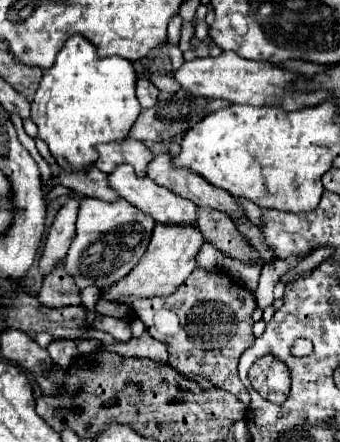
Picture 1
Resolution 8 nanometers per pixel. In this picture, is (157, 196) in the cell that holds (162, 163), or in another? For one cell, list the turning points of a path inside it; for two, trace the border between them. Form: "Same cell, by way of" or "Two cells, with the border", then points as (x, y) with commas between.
Two cells, with the border (147, 174), (159, 186), (170, 188), (170, 191), (173, 191), (176, 195), (181, 195), (183, 198), (190, 199), (197, 206)

